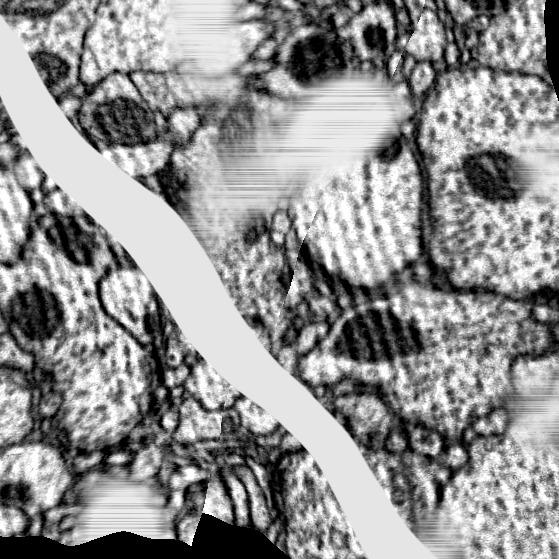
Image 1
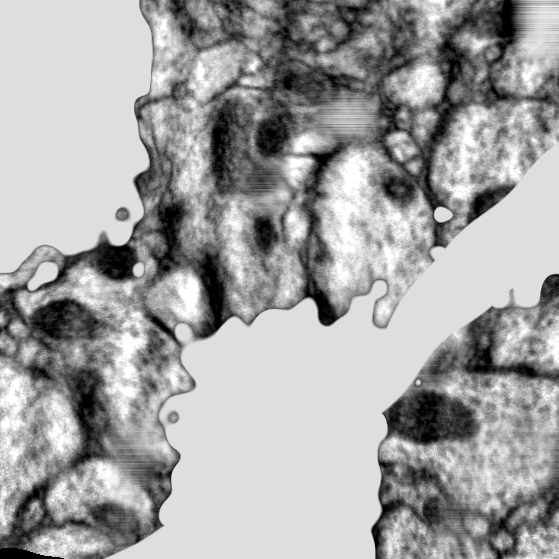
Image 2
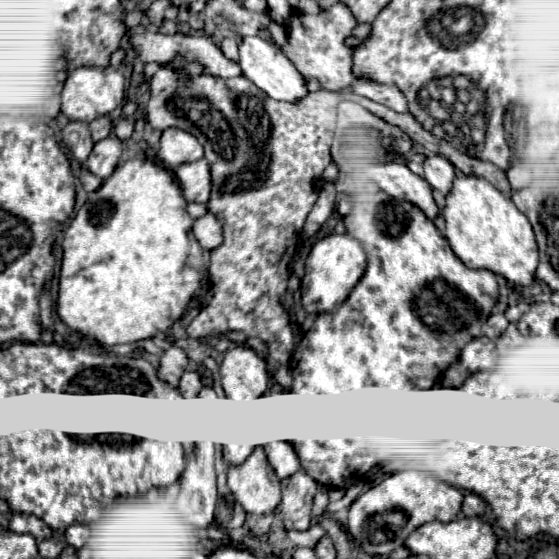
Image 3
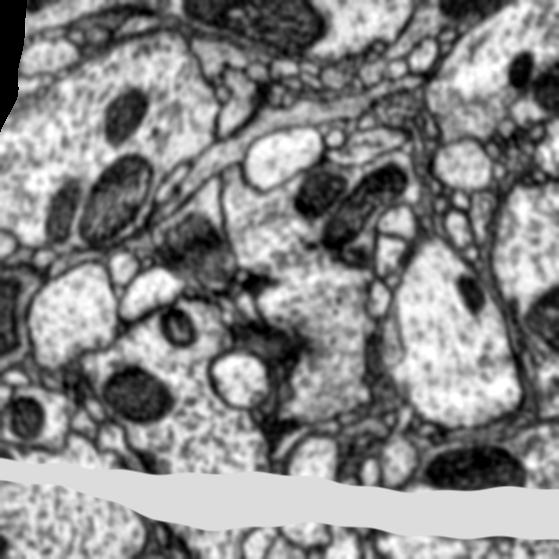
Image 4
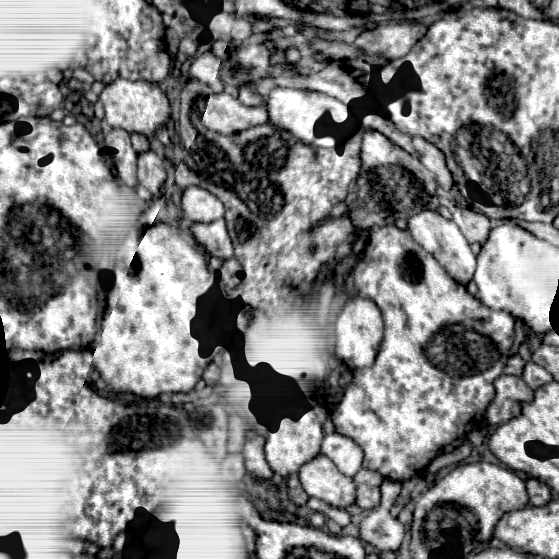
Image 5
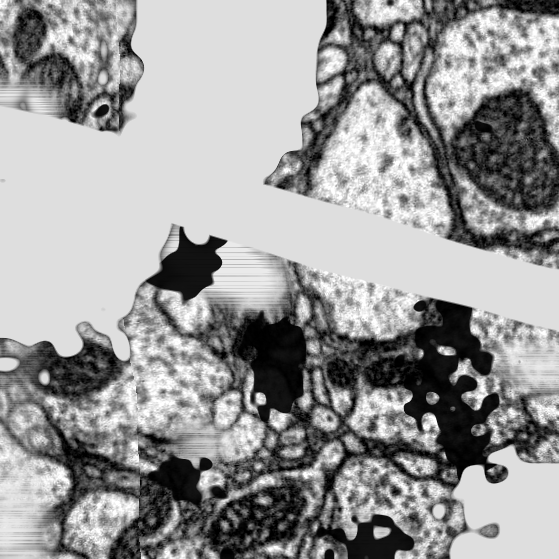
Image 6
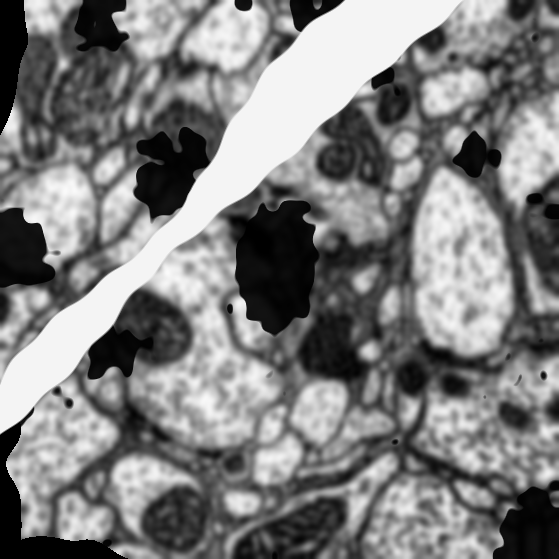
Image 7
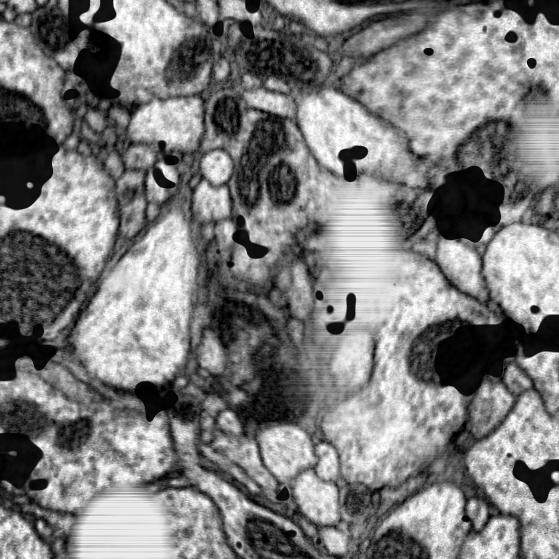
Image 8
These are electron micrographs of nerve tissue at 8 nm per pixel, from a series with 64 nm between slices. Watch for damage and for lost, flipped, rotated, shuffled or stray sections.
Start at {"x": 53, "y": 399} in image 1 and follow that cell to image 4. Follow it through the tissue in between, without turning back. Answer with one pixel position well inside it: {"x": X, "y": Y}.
{"x": 161, "y": 532}

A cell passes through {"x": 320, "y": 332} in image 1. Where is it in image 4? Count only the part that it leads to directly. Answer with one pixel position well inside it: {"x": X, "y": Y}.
{"x": 370, "y": 477}

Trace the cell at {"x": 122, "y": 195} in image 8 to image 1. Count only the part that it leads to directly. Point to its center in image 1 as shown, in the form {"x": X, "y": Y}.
{"x": 423, "y": 75}

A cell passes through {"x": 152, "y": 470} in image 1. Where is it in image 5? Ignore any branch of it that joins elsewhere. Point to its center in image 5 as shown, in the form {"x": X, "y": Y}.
{"x": 366, "y": 497}

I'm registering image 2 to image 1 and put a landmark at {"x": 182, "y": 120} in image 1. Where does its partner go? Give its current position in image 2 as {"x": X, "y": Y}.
{"x": 180, "y": 142}

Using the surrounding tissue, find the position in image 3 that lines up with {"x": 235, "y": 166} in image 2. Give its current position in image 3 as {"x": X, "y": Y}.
{"x": 257, "y": 165}

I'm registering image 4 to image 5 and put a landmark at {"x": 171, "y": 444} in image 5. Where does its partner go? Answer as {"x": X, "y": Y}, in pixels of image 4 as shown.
{"x": 448, "y": 483}

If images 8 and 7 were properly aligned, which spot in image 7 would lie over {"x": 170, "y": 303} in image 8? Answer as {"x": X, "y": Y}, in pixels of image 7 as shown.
{"x": 436, "y": 251}

